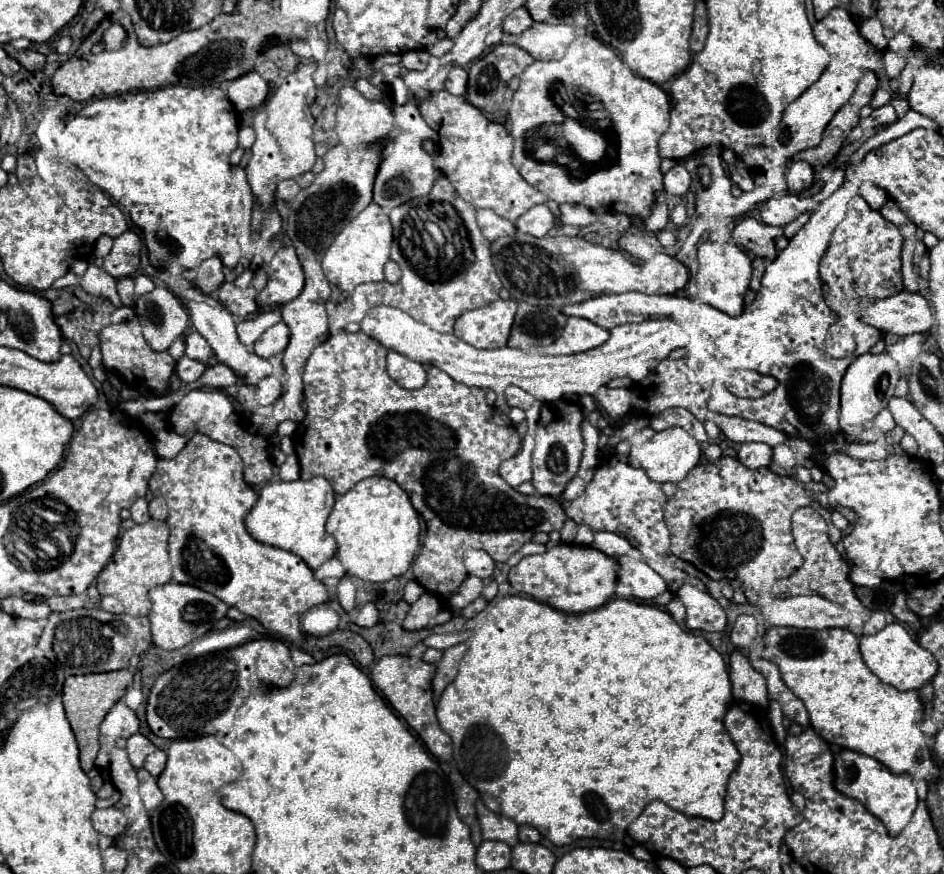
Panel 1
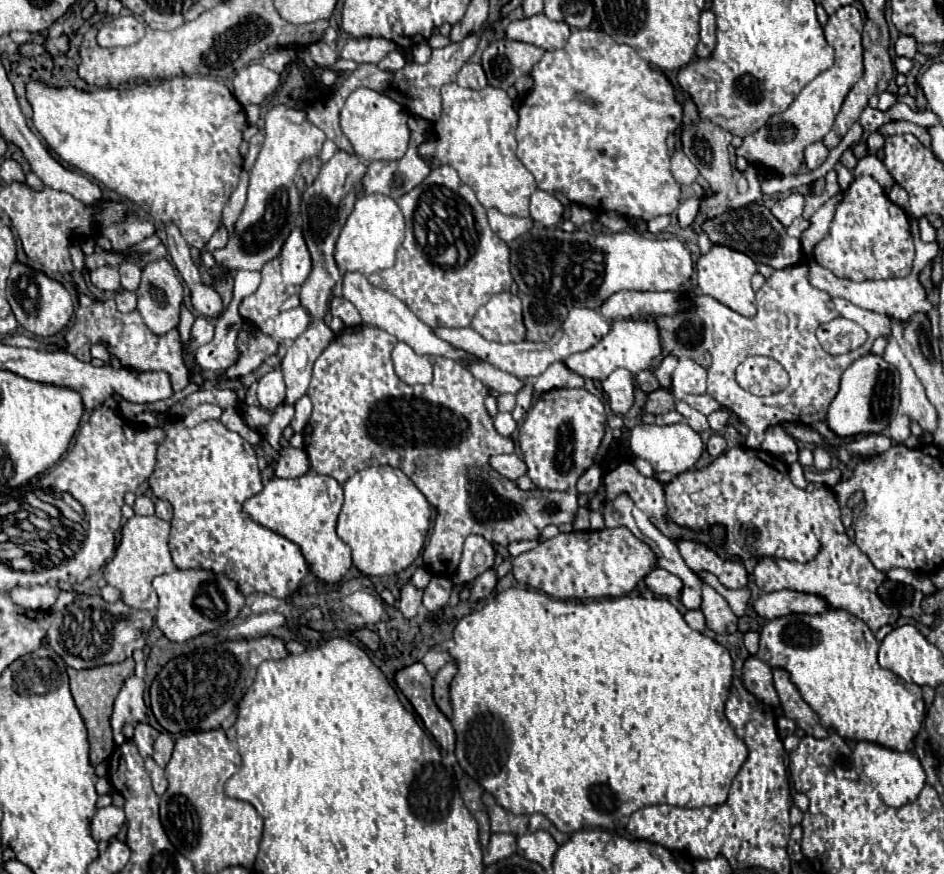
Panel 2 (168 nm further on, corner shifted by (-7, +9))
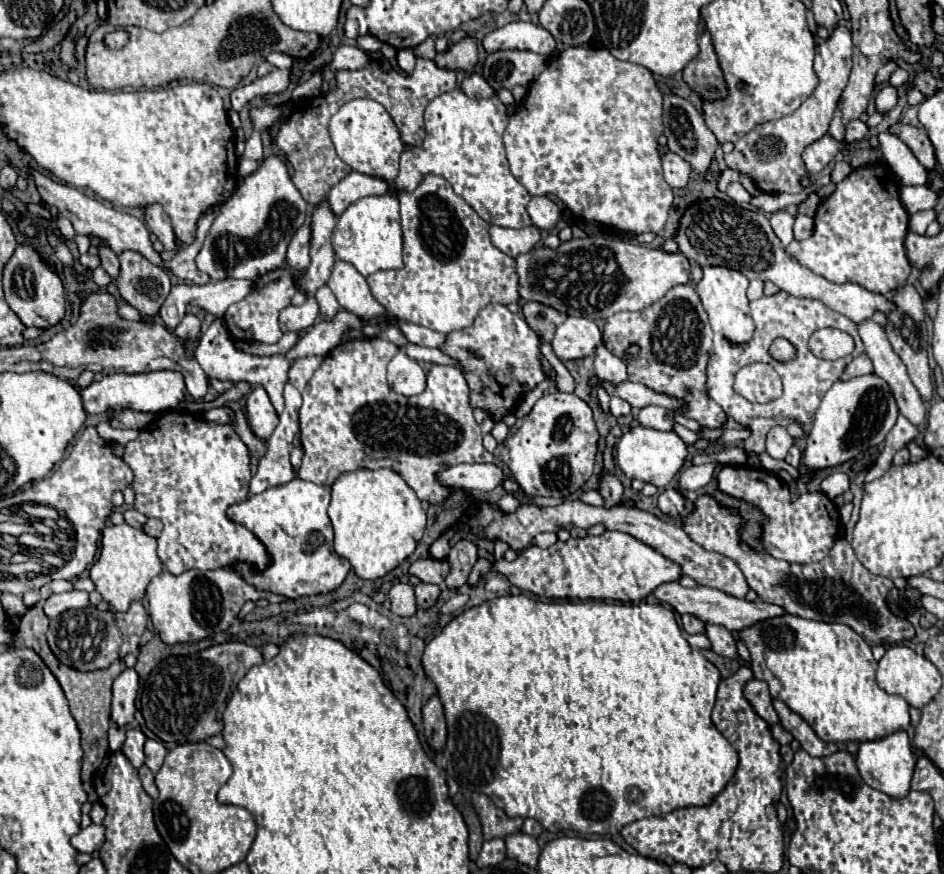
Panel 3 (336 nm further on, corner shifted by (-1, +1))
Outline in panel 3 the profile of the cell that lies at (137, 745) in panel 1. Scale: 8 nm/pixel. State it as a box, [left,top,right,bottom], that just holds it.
[123,729,145,767]

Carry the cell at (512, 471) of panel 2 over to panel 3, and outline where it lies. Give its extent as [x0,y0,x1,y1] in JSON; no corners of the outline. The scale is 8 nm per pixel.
[439,463,503,491]

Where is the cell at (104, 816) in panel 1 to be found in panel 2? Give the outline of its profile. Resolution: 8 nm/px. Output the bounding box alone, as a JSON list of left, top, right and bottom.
[91,807,125,841]

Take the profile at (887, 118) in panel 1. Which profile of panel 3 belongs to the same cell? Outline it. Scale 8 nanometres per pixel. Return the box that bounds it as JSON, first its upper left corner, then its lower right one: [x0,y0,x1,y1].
[845,119,869,143]

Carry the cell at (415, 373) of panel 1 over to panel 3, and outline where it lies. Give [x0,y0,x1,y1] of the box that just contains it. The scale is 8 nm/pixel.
[387,351,425,395]

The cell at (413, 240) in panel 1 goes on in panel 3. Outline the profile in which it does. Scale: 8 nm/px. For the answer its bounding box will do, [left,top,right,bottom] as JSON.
[367,175,517,333]

